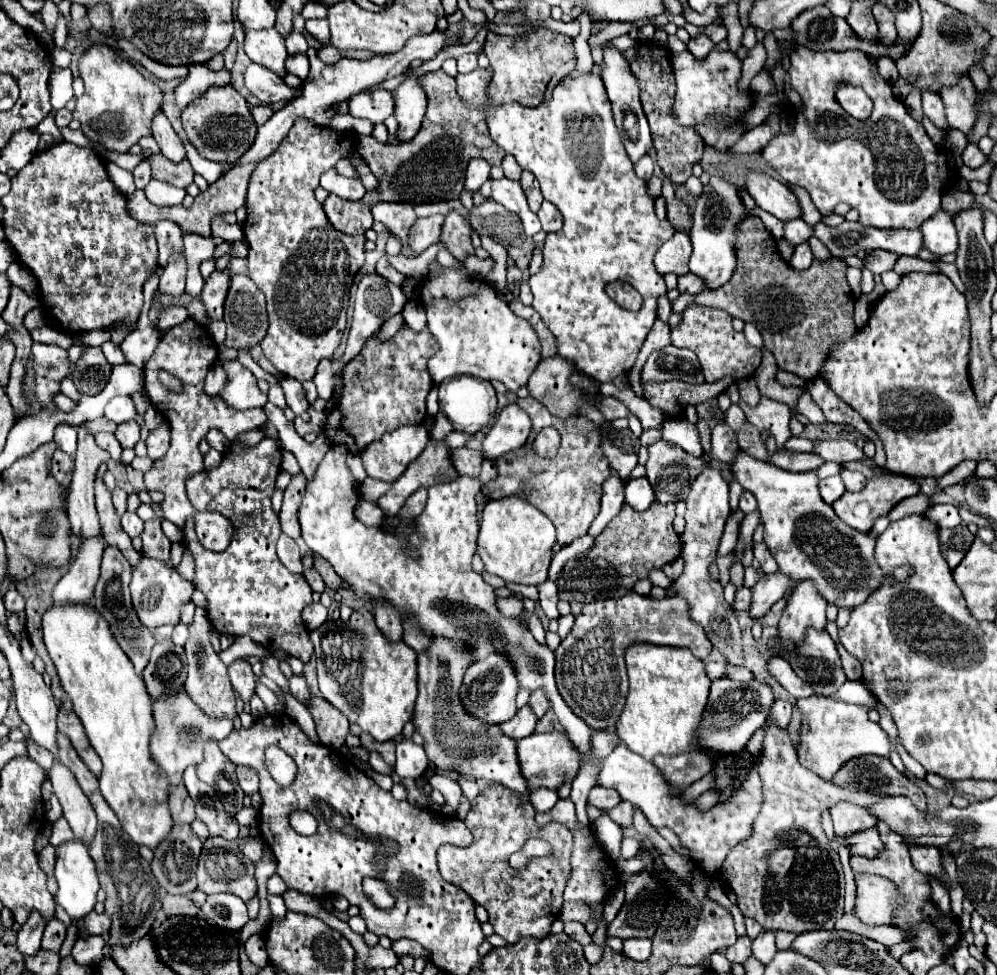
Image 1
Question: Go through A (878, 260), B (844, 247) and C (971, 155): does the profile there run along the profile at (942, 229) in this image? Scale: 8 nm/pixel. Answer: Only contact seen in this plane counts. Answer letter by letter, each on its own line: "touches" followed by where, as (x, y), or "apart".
A: apart
B: touches (921, 236)
C: apart

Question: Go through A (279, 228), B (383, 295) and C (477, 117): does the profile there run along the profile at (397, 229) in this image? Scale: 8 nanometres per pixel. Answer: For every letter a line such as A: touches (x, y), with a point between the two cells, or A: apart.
A: apart
B: apart
C: touches (387, 201)

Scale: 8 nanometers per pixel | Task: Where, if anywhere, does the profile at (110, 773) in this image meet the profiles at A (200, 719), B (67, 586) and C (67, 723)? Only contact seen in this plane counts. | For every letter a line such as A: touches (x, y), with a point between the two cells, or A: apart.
A: touches (149, 749)
B: touches (73, 603)
C: touches (86, 733)

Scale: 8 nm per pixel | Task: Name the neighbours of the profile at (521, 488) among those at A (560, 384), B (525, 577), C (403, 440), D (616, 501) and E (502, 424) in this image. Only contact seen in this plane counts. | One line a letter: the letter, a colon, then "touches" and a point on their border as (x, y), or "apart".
A: touches (550, 411)
B: touches (534, 507)
C: apart
D: touches (599, 501)
E: touches (528, 434)

